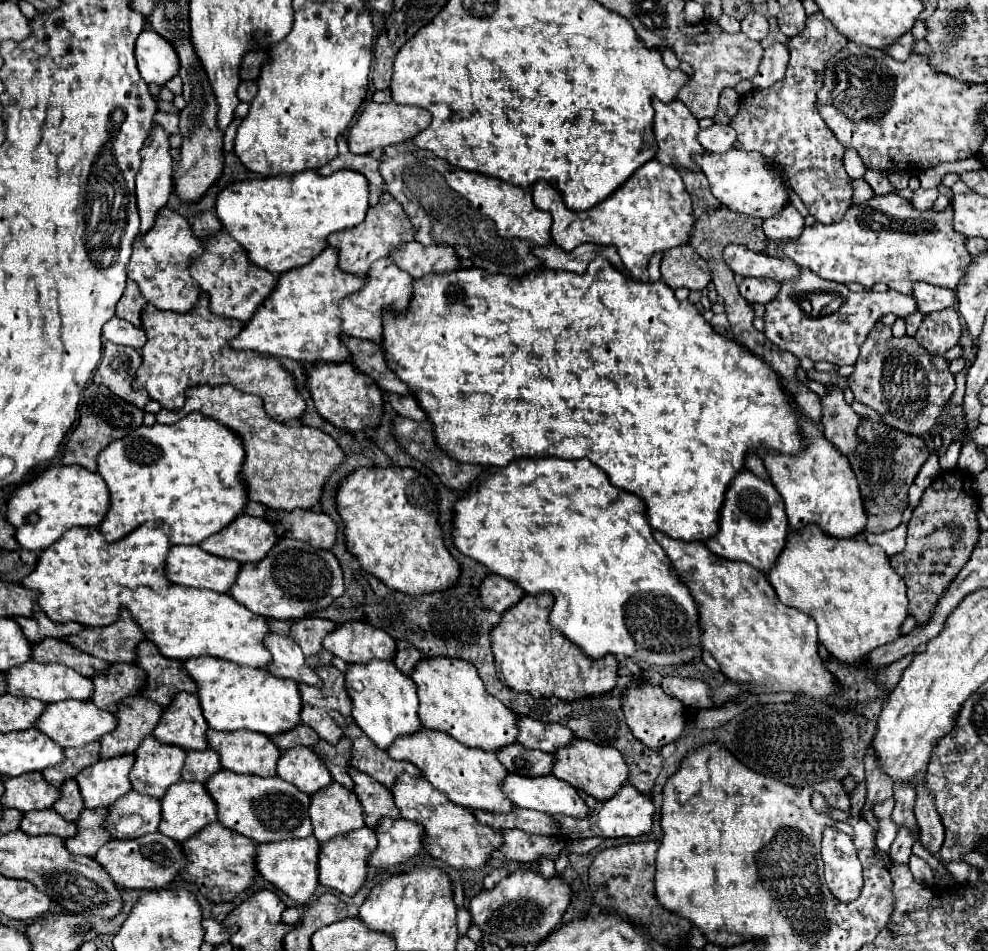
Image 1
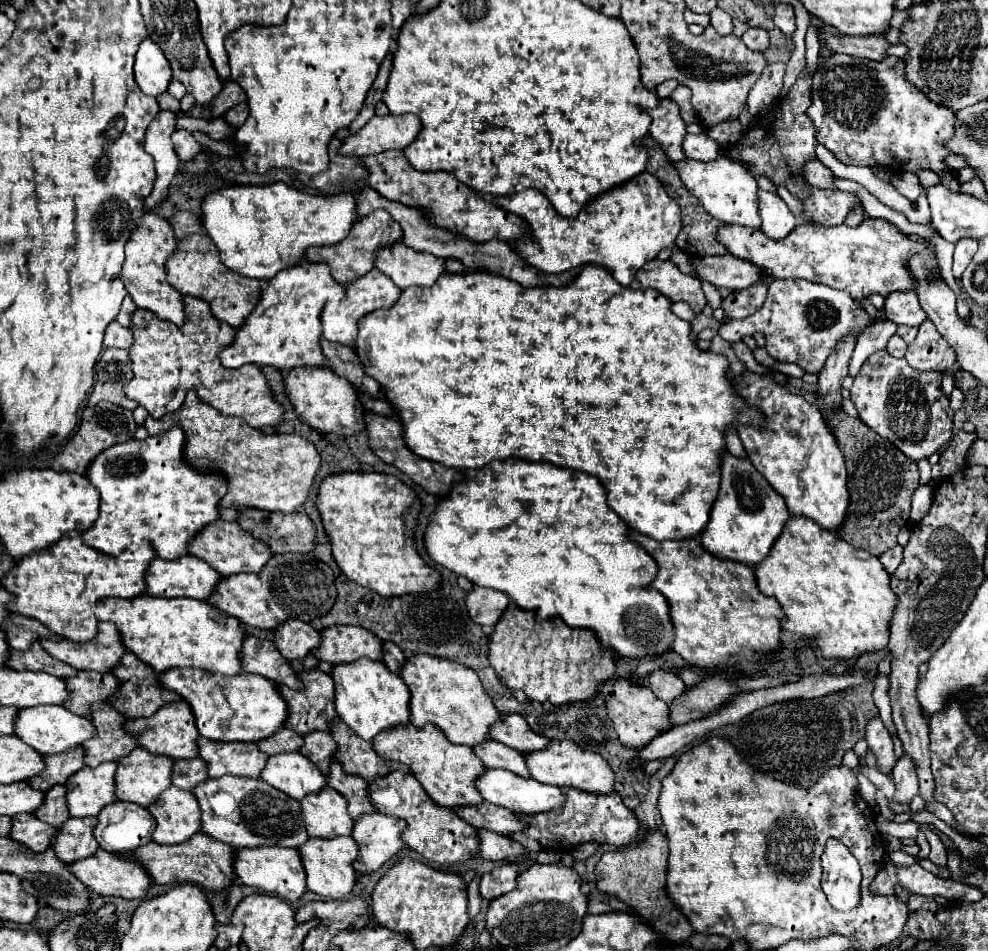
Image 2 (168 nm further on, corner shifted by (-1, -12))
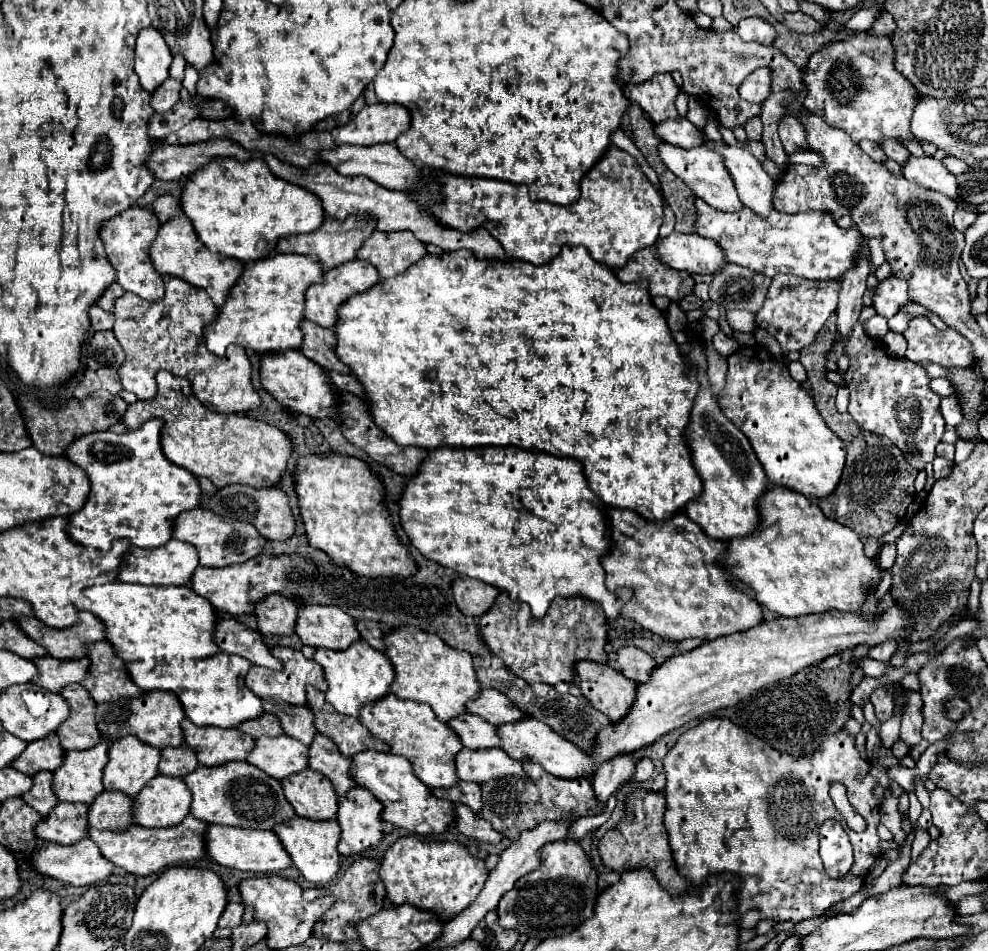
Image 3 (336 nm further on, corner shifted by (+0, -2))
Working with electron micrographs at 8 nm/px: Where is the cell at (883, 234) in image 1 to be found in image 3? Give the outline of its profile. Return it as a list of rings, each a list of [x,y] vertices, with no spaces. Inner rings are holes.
[[[701,199],[697,201],[697,211],[697,233],[701,237],[717,241],[729,263],[753,269],[767,277],[789,273],[805,279],[839,279],[851,269],[851,265],[867,257],[865,245],[869,239],[857,229],[857,225],[843,229],[833,217],[823,213],[787,215],[773,211],[763,219],[747,207],[737,213],[723,213]]]

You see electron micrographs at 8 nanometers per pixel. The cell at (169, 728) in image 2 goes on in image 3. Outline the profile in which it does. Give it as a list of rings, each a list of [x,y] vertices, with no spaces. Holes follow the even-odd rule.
[[[149,691],[145,697],[137,697],[133,701],[111,701],[111,703],[99,703],[97,705],[97,727],[111,737],[121,739],[127,735],[139,737],[143,743],[153,745],[157,749],[165,747],[179,747],[183,745],[183,729],[181,721],[185,719],[183,705],[179,703],[177,695],[171,691]]]

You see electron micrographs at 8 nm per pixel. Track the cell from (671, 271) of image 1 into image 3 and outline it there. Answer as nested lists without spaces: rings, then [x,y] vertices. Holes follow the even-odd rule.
[[[645,247],[641,251],[637,251],[629,259],[625,269],[619,269],[615,273],[623,283],[647,279],[649,293],[653,297],[665,295],[675,303],[679,303],[683,297],[687,297],[695,291],[695,279],[691,277],[691,273],[677,271],[677,269],[671,269],[665,263],[661,263],[657,247]]]

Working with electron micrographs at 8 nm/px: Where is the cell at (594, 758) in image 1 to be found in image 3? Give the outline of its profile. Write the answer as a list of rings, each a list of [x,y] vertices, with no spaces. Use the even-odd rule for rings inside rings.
[[[525,717],[525,721],[519,721],[517,725],[497,727],[497,733],[501,733],[501,749],[517,761],[539,763],[539,765],[543,765],[543,769],[547,773],[555,773],[557,777],[563,777],[563,779],[593,777],[593,773],[595,773],[595,765],[593,765],[593,759],[589,757],[589,753],[579,749],[575,743],[559,737],[553,729],[549,729],[549,725],[545,725],[537,719]]]

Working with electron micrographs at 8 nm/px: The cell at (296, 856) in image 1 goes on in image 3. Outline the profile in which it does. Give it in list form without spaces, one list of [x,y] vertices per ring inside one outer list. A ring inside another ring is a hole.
[[[209,825],[207,829],[207,853],[219,865],[227,869],[237,869],[245,873],[277,873],[291,867],[291,857],[281,845],[279,837],[273,831],[251,831],[251,829],[229,829],[223,825]]]

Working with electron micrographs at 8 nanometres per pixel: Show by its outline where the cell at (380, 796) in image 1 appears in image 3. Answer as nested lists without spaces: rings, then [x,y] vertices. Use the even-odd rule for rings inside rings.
[[[317,733],[313,745],[309,747],[309,767],[323,773],[333,783],[339,797],[345,797],[345,793],[357,787],[349,773],[351,759],[341,757],[337,745],[333,745],[333,741],[329,741],[329,737],[323,737],[321,733]]]

